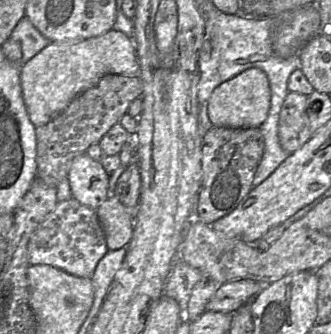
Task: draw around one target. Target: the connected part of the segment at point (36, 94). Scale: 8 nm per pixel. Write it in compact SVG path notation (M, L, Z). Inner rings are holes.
M116 30L82 40L50 42L21 67L21 87L29 118L35 127L47 124L81 93L106 75L139 76L134 41Z

